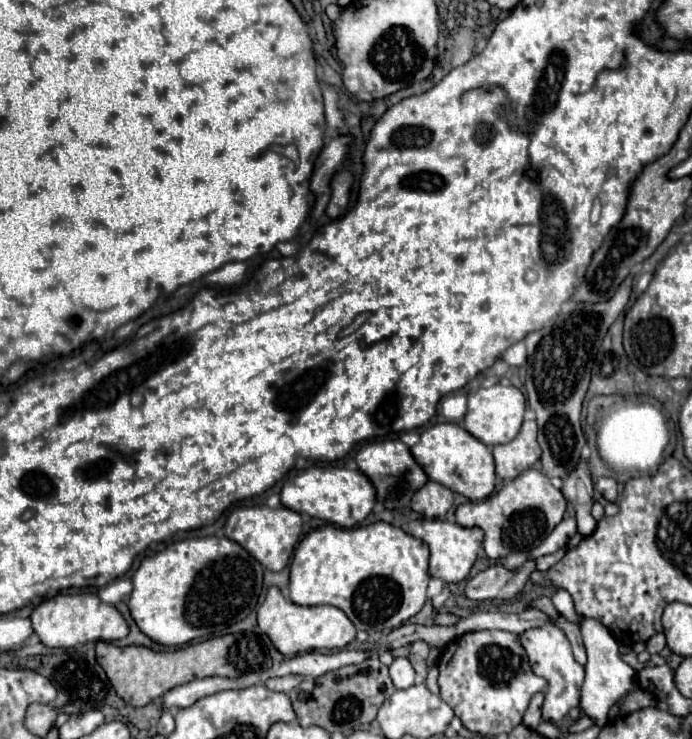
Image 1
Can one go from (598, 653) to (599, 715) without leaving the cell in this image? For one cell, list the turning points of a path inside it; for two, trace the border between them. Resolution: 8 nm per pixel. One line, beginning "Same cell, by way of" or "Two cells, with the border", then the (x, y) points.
Same cell, by way of (596, 690), (600, 702)

